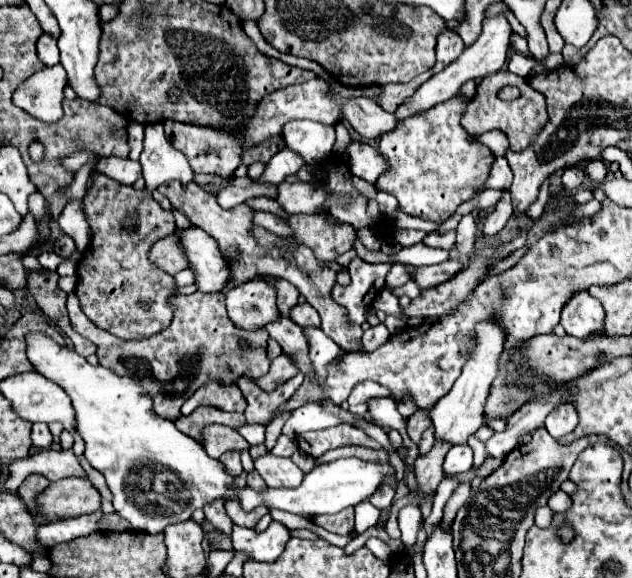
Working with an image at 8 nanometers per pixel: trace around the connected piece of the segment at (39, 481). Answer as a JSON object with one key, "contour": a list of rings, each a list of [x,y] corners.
{"contour":[[[31,474],[27,476],[27,480],[23,480],[23,484],[19,486],[19,496],[23,498],[23,502],[27,504],[29,512],[33,514],[33,518],[39,522],[39,524],[51,524],[55,520],[49,520],[45,518],[43,514],[39,514],[39,506],[37,506],[37,498],[39,494],[49,486],[49,480],[45,476],[39,476],[39,474]]]}

